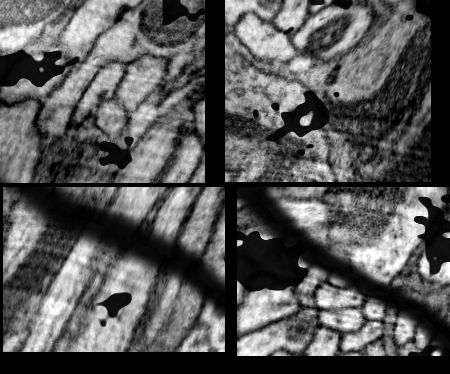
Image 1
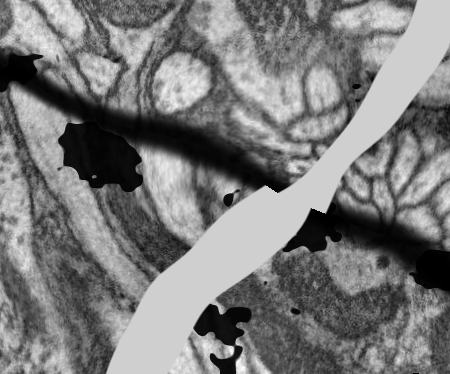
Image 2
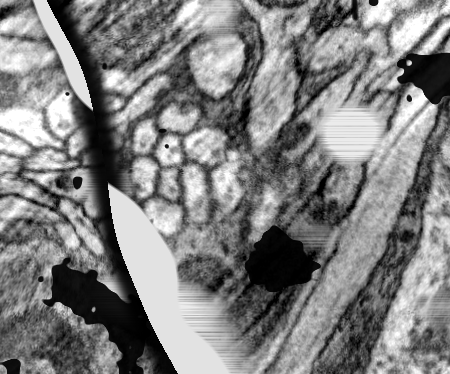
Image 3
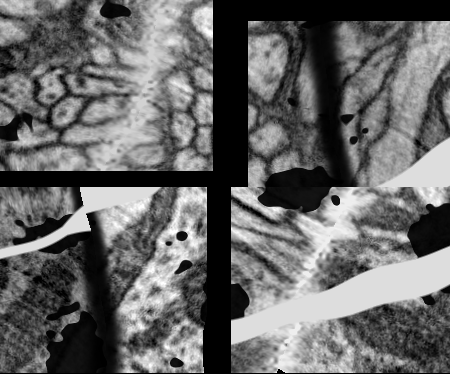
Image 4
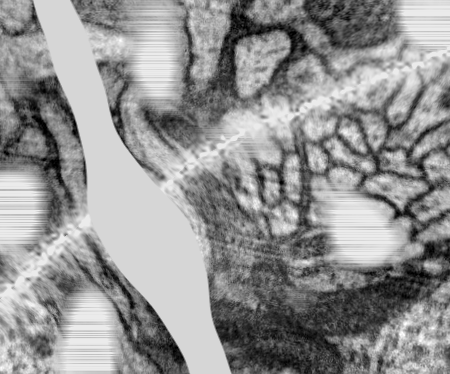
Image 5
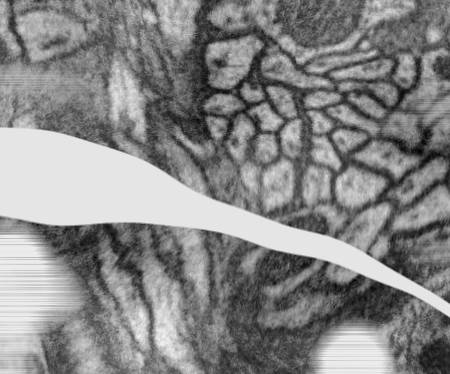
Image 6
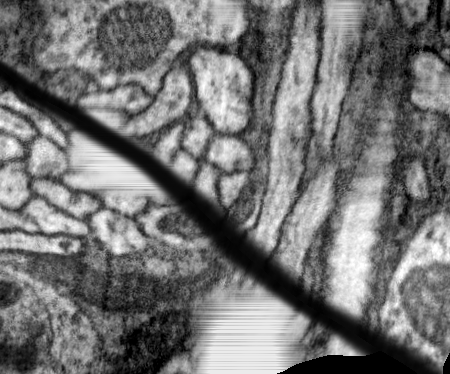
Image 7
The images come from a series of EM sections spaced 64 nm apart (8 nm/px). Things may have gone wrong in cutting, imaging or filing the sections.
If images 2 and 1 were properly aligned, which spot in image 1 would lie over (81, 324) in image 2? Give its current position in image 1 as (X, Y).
(142, 326)

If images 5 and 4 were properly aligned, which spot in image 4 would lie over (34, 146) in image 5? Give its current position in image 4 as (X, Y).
(385, 121)

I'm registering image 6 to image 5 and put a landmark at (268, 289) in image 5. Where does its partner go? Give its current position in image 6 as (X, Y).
(241, 325)

